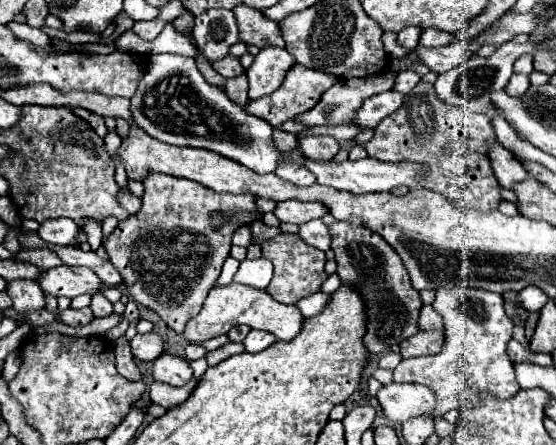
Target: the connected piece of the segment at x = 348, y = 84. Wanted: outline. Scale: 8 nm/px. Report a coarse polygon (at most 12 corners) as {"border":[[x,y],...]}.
{"border":[[392,72],[338,80],[304,126],[350,124],[362,102],[394,84]]}

